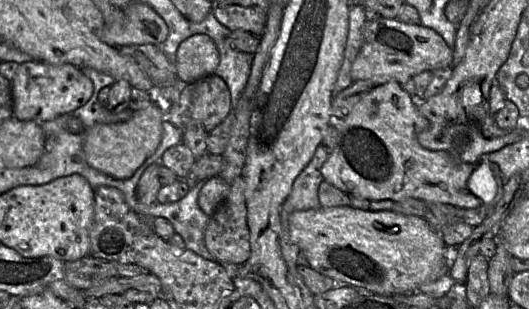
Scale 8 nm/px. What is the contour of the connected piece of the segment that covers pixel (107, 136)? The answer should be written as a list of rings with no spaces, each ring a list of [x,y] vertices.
[[[158,101],[144,109],[134,111],[132,117],[127,121],[115,124],[97,124],[86,129],[83,150],[87,163],[112,178],[129,179],[160,145],[165,118],[164,104]]]

